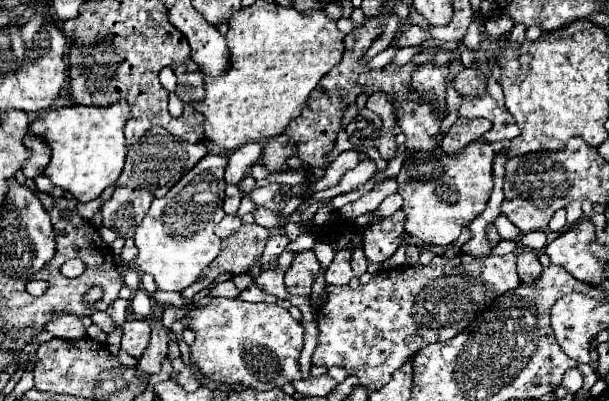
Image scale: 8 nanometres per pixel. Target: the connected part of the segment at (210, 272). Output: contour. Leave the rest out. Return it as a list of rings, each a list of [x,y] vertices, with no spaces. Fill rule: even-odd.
[[[244,224],[236,234],[222,240],[220,254],[204,270],[202,278],[198,278],[198,282],[194,286],[188,286],[186,290],[182,290],[182,296],[186,300],[192,300],[192,296],[196,292],[204,290],[224,270],[230,270],[234,274],[248,272],[256,264],[256,256],[262,254],[266,240],[268,240],[266,228],[262,228],[258,224]]]

